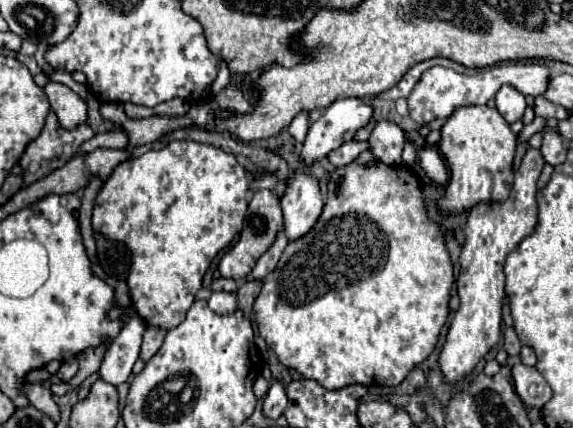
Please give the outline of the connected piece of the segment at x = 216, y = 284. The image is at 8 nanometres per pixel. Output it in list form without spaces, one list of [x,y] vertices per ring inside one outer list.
[[[219,278],[219,280],[213,280],[211,288],[213,288],[213,292],[225,290],[225,292],[235,294],[235,292],[237,292],[237,282],[235,282],[235,280],[227,280],[227,278]]]

